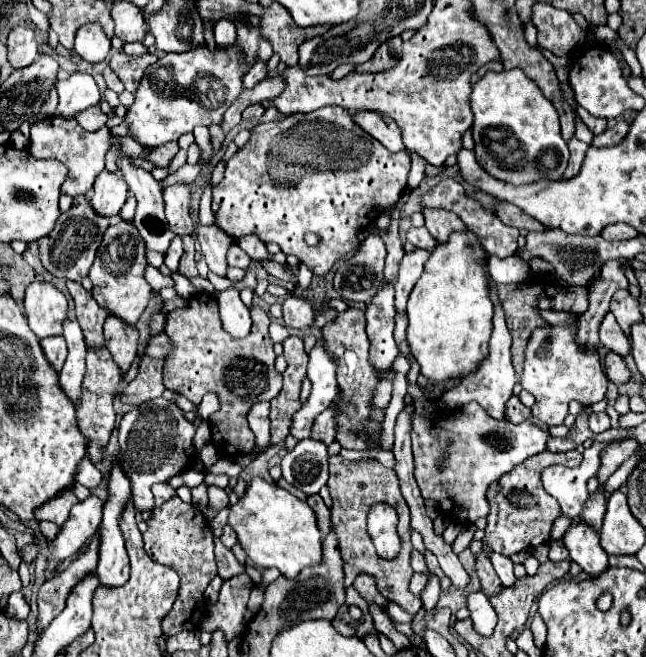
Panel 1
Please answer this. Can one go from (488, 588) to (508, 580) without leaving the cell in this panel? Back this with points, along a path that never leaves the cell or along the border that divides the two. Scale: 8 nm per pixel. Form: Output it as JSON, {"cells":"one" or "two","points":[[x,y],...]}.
{"cells":"two","points":[[492,551],[488,553],[488,557],[504,587]]}

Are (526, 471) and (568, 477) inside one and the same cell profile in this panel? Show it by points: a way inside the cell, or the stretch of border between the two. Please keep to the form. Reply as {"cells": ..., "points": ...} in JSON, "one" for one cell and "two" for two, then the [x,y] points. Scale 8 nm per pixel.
{"cells":"two","points":[[562,514],[559,501],[545,490],[541,474],[545,471],[545,468],[554,465],[576,468],[582,462],[582,455]]}

